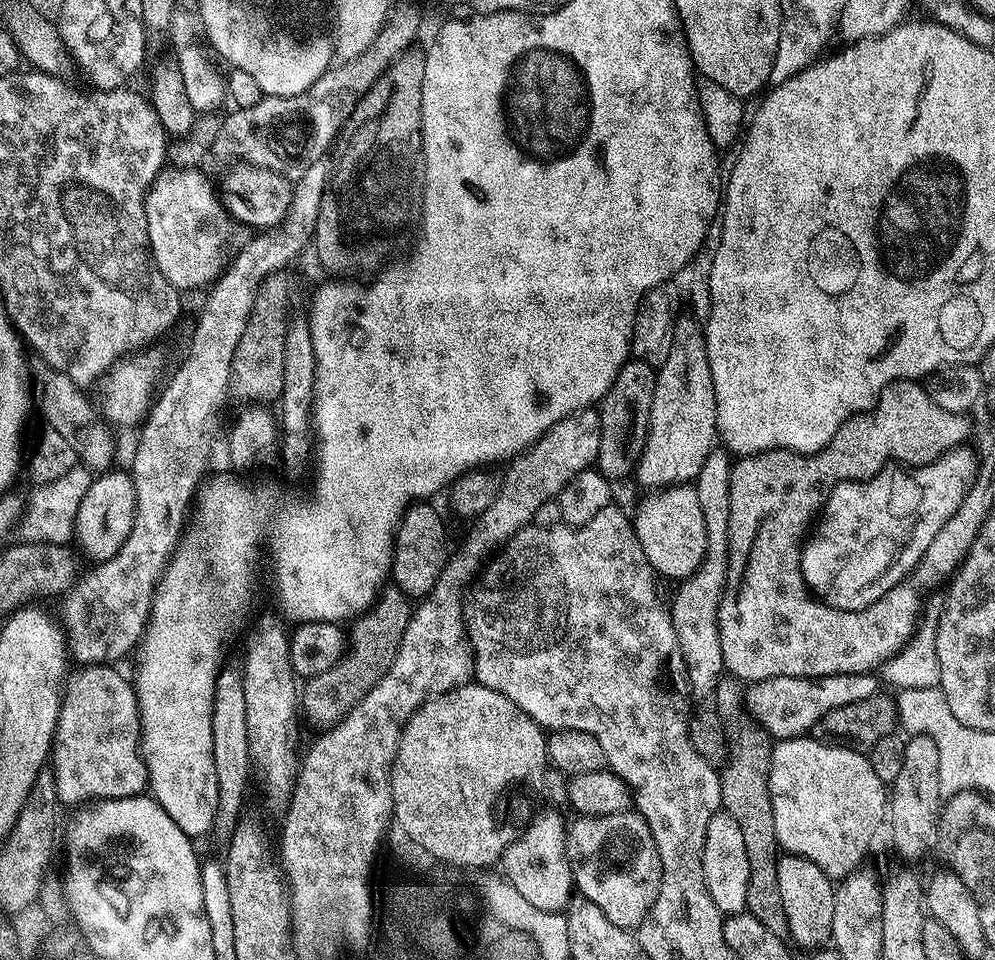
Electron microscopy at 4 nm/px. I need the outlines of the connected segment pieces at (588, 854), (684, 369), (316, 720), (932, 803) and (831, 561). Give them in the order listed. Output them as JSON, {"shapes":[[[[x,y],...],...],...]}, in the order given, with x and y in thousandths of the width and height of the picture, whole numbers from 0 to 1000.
{"shapes":[[[[632,844],[604,850],[580,849],[578,853],[570,859],[570,888],[578,928],[586,936],[597,940],[617,965],[642,968],[661,935],[661,923],[665,919],[661,881],[649,852]]],[[[683,327],[677,335],[673,369],[667,380],[659,384],[651,455],[643,482],[639,484],[638,499],[643,499],[651,510],[698,501],[702,490],[706,490],[706,481],[710,481],[721,458],[718,394],[714,390],[708,343],[698,329]]],[[[390,610],[383,616],[377,630],[353,651],[355,654],[354,658],[352,654],[348,682],[336,694],[332,694],[332,698],[305,709],[302,738],[309,753],[311,750],[318,760],[335,758],[355,735],[364,731],[366,724],[385,706],[388,698],[392,698],[414,635],[411,622],[401,613]]],[[[914,766],[909,771],[907,803],[894,818],[894,832],[890,838],[890,858],[896,861],[896,883],[907,895],[925,896],[933,886],[938,886],[946,841],[943,777],[939,777],[934,767]]],[[[962,465],[934,483],[889,485],[871,498],[845,500],[833,515],[804,576],[804,593],[813,614],[834,632],[855,638],[864,638],[886,623],[921,592],[943,552],[955,544],[963,527],[978,511],[982,491],[982,472],[980,475],[973,465]]]]}

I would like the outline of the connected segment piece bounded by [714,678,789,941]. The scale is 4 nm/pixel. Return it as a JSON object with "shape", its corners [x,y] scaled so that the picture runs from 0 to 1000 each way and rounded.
{"shape":[[[725,706],[720,711],[718,741],[732,766],[730,795],[723,801],[724,836],[727,845],[733,846],[746,860],[746,873],[750,880],[750,895],[754,898],[754,917],[750,919],[750,949],[770,969],[782,973],[791,980],[792,957],[786,948],[786,931],[782,927],[782,880],[778,869],[778,844],[772,826],[772,803],[776,789],[777,768],[766,757],[747,734],[745,709],[739,706]]]}

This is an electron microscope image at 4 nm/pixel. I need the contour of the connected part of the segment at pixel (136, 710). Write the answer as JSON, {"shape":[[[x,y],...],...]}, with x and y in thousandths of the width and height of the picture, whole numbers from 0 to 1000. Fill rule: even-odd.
{"shape":[[[112,691],[86,692],[79,698],[67,705],[66,716],[62,721],[62,732],[60,734],[60,747],[56,753],[56,766],[52,773],[50,784],[50,797],[56,811],[57,831],[63,838],[79,839],[94,832],[119,832],[127,829],[140,829],[149,821],[149,803],[141,785],[141,736],[137,730],[137,719],[132,707],[129,708]]]}

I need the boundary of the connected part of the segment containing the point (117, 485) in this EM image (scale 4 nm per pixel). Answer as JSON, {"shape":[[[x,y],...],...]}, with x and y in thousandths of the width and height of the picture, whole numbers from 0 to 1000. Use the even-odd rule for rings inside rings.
{"shape":[[[110,490],[97,495],[92,501],[90,510],[86,510],[86,519],[82,519],[82,527],[78,527],[76,536],[75,566],[80,566],[79,574],[89,579],[90,584],[109,583],[119,577],[120,571],[131,556],[135,548],[137,534],[137,511],[132,495],[128,491]]]}

